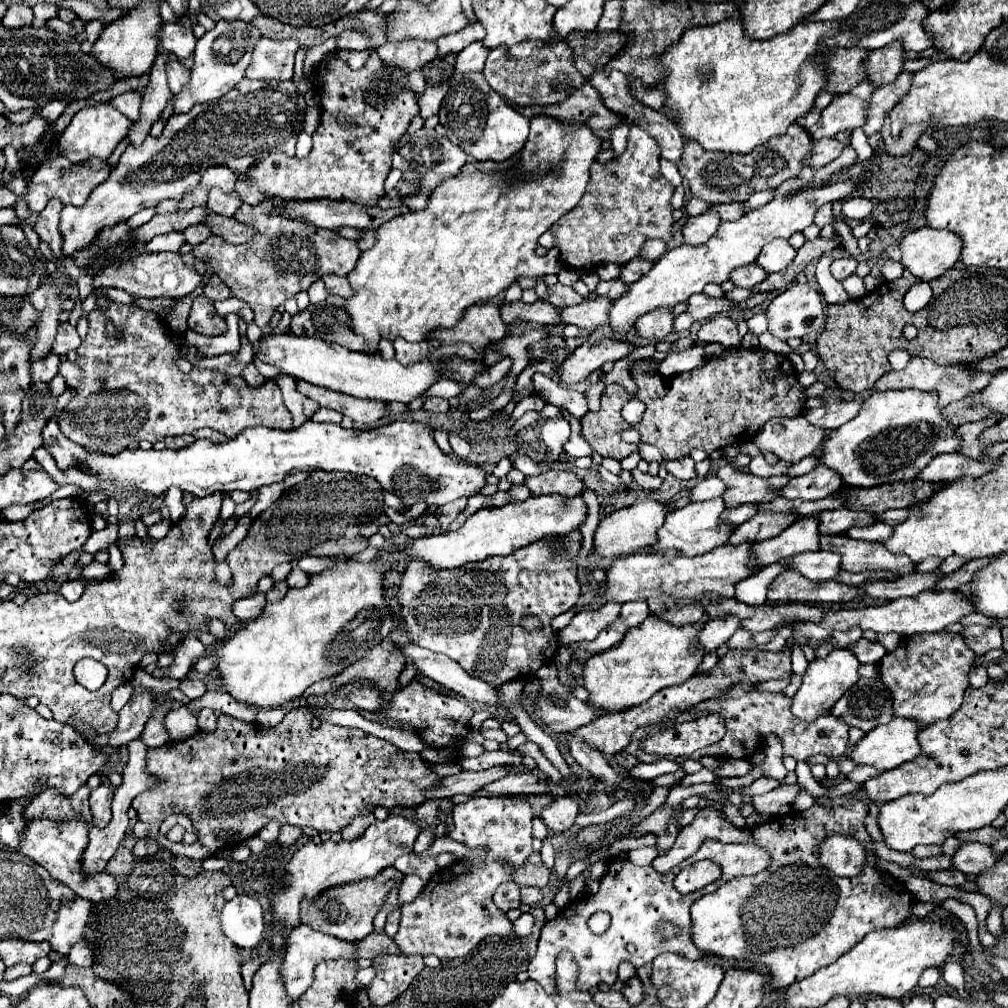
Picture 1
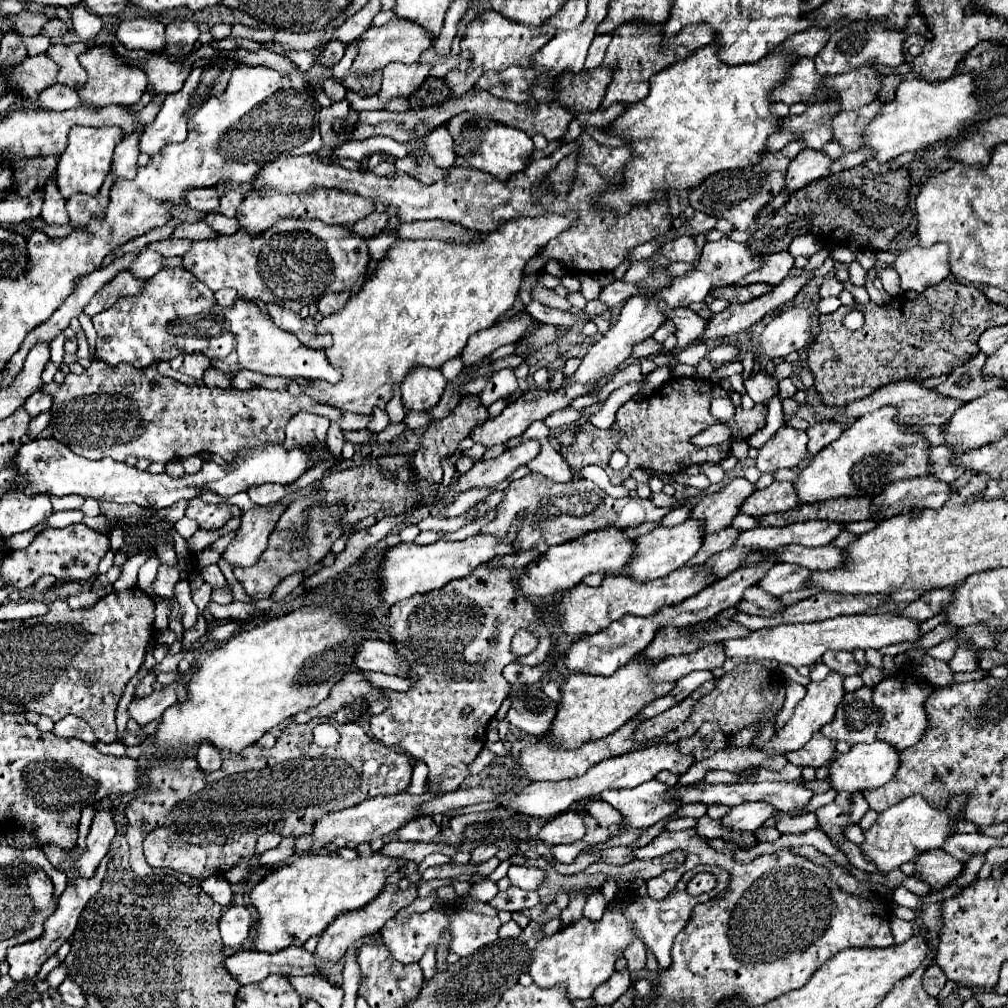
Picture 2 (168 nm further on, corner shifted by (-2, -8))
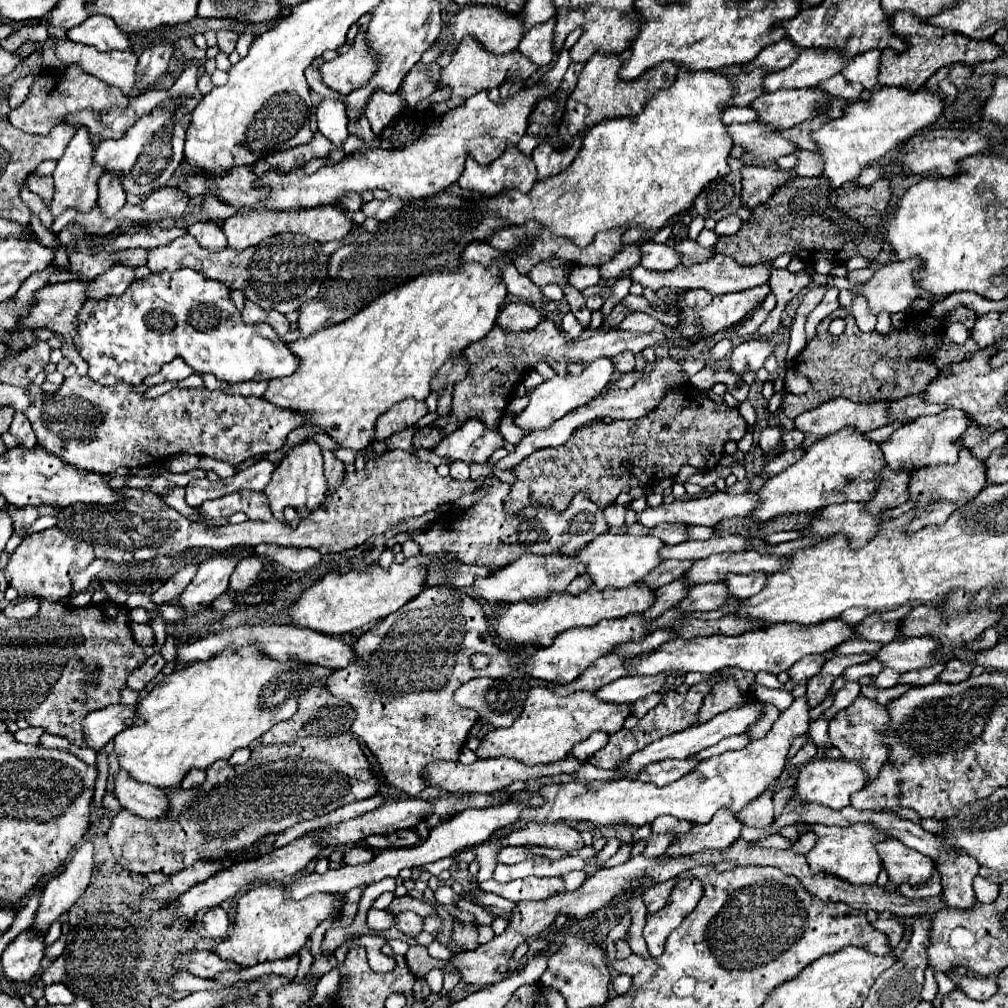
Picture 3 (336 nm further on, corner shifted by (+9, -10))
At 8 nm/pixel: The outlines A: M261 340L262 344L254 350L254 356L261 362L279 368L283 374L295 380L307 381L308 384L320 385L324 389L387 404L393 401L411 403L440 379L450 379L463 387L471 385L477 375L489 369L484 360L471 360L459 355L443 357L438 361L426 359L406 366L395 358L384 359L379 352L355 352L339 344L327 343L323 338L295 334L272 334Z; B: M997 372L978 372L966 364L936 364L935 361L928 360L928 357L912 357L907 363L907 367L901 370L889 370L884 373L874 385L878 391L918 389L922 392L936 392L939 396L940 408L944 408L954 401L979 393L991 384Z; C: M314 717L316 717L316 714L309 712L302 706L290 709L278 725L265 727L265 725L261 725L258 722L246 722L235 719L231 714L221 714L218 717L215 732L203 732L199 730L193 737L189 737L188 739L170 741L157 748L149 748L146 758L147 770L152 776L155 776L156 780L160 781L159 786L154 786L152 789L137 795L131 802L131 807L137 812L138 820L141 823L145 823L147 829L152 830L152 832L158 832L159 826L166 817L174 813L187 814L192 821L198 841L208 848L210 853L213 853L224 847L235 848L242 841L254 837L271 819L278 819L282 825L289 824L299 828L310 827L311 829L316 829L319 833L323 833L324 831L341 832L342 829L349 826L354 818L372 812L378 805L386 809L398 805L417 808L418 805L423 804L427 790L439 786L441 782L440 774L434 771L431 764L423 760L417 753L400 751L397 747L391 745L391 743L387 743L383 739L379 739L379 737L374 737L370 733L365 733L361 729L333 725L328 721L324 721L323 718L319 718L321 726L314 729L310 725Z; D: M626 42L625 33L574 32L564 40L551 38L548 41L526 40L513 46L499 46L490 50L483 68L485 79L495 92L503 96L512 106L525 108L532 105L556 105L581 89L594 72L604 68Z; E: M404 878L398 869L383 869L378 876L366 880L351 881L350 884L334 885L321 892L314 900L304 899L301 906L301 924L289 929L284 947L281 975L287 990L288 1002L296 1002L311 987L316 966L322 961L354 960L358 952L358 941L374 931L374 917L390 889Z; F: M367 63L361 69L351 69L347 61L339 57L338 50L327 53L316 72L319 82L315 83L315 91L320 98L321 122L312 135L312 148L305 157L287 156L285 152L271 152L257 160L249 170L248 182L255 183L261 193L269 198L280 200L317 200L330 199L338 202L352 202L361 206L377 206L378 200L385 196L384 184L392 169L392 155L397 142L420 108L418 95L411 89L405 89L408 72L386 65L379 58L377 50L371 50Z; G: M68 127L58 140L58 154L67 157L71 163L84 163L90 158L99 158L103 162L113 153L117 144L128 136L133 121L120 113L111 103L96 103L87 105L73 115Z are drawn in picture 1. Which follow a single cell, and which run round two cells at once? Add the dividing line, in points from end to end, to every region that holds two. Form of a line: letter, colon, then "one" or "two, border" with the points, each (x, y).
A: one
B: one
C: one
D: two, border (565, 39), (572, 52), (574, 66), (586, 80)
E: two, border (301, 924), (304, 923), (311, 929), (340, 937), (344, 940), (353, 940), (356, 943)
F: one
G: one

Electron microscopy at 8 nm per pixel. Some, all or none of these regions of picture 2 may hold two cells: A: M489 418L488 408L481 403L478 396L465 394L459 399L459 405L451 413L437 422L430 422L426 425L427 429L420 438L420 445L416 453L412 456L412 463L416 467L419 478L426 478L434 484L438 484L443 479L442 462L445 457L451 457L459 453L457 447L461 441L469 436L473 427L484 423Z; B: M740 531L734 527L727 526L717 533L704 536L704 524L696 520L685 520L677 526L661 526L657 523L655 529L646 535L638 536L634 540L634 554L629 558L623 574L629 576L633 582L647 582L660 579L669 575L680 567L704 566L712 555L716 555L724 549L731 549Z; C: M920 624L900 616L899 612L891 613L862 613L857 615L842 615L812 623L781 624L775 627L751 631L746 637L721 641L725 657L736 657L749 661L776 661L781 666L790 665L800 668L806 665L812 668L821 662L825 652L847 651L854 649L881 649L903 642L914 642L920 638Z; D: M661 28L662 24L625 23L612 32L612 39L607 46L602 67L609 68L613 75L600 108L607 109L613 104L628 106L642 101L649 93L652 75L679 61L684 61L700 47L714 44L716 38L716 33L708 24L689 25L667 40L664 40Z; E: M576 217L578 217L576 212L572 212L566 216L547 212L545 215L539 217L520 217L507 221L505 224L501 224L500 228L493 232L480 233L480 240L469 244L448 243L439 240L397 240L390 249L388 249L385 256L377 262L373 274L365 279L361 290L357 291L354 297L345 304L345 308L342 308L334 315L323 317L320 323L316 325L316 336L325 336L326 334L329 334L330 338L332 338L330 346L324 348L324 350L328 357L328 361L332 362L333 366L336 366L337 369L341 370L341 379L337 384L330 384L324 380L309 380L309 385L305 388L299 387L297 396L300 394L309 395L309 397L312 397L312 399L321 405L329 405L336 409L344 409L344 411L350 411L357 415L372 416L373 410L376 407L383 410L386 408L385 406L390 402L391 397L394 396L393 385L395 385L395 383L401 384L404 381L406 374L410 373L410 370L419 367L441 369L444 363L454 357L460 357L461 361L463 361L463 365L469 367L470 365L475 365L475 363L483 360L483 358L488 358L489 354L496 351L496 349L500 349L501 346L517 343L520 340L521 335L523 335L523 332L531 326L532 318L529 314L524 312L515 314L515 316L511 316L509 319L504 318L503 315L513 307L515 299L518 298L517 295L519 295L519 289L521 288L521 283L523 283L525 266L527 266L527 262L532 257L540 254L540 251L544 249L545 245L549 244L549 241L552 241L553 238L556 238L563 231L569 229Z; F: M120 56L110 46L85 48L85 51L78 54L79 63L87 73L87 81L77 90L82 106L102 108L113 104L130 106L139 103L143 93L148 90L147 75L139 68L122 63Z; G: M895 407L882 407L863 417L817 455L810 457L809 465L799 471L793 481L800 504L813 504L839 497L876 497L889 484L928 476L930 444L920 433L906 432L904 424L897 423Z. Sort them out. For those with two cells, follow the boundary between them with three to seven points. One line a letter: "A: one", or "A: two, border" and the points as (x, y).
A: one
B: two, border (704, 536), (700, 546), (687, 564)
C: one
D: one
E: two, border (503, 318), (487, 328), (474, 332), (466, 340), (459, 354), (460, 356)
F: one
G: one

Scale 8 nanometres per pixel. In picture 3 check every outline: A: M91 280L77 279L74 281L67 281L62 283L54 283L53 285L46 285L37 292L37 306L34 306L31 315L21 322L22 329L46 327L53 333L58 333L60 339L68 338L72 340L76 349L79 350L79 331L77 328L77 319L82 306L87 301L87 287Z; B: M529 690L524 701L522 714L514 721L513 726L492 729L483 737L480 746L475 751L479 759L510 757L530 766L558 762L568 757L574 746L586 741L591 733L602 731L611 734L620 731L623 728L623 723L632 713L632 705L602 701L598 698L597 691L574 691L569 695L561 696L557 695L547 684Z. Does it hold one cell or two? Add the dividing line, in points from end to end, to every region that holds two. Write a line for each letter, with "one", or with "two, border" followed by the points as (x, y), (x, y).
A: one
B: one

